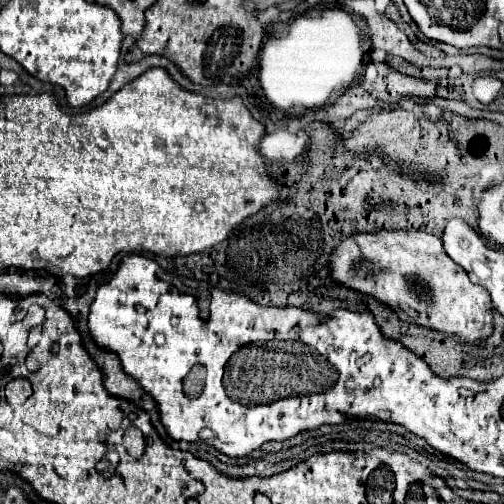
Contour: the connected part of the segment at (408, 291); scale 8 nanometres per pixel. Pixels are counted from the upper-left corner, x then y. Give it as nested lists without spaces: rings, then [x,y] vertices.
[[[375,229],[351,233],[333,251],[327,263],[333,283],[373,297],[397,313],[401,321],[439,331],[463,345],[479,345],[493,333],[493,303],[489,291],[467,279],[467,273],[449,259],[439,237],[417,229]]]

